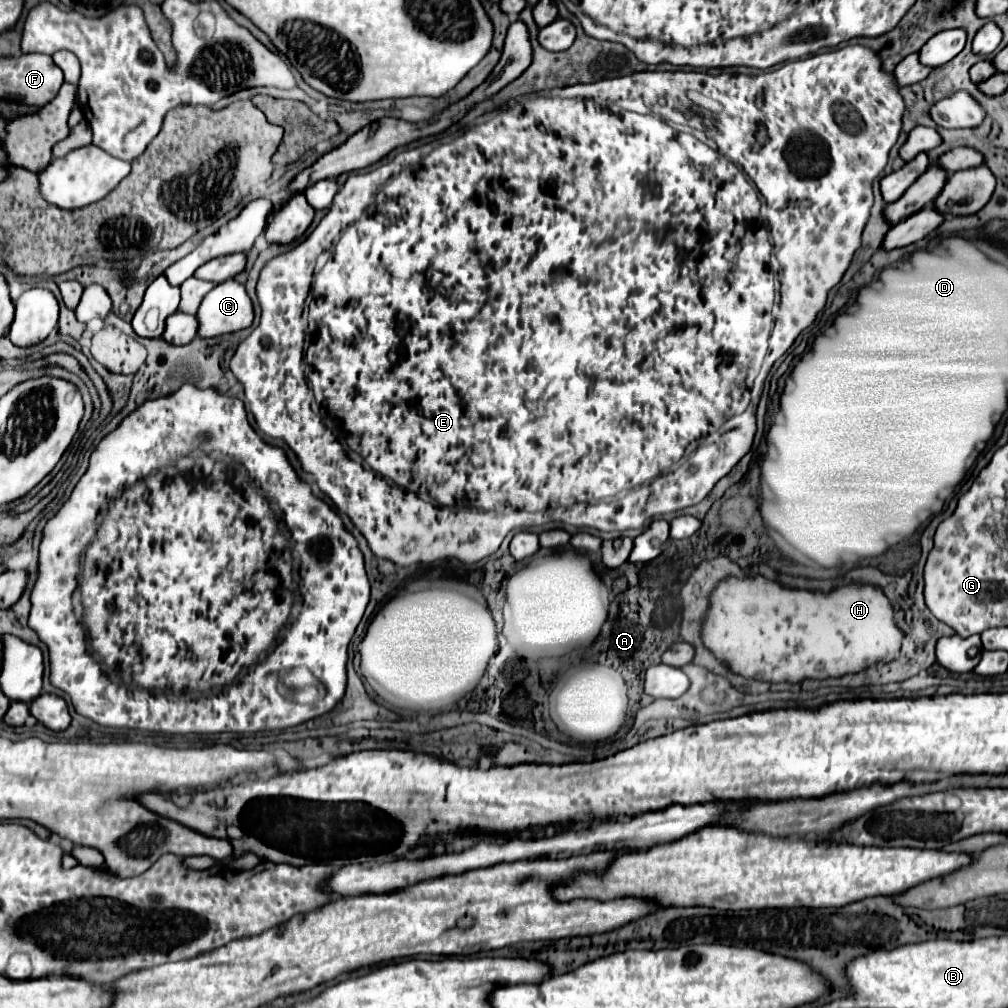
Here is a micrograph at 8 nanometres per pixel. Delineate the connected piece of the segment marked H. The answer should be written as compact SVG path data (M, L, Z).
M729 578L721 582L713 596L711 608L703 622L703 642L735 674L767 682L799 682L803 678L831 678L859 672L873 662L889 662L901 648L901 630L893 622L889 600L875 586L843 586L829 594L787 590L781 584L757 578Z

